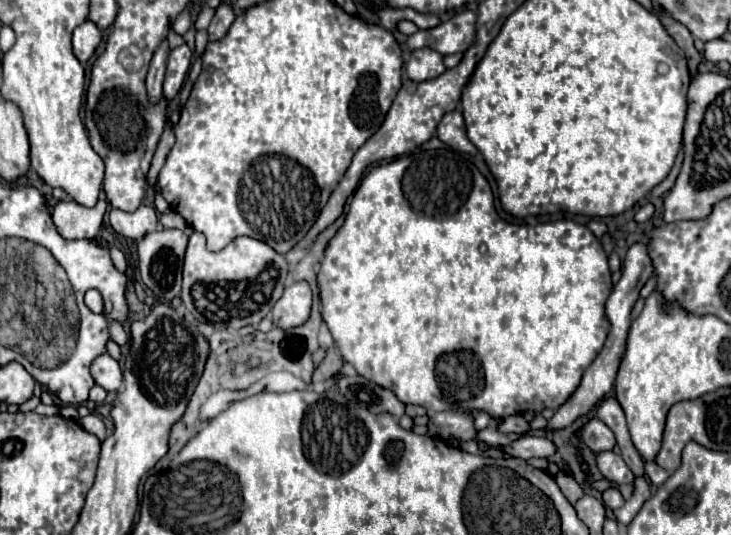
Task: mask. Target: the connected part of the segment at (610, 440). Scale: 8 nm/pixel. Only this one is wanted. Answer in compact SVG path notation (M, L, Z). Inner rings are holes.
M593 417L591 421L587 421L581 427L579 435L581 435L581 441L585 443L585 447L589 447L593 453L607 451L607 449L615 447L615 435L613 435L613 431L603 421L599 421L597 417Z

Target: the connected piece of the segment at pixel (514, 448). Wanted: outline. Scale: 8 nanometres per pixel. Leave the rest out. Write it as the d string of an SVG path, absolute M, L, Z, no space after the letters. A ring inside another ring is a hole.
M525 435L517 441L513 441L509 447L503 447L509 455L519 457L519 459L531 459L531 457L543 457L549 459L555 455L557 445L553 441L549 441L547 437L539 437L539 435Z

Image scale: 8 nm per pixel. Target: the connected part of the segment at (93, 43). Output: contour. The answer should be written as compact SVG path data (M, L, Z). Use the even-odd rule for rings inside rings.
M85 21L73 31L73 53L85 65L101 43L101 31L95 23Z

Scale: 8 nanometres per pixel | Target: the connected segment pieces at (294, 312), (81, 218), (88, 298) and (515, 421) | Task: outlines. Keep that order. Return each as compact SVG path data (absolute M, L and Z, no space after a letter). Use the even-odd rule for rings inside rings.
M307 281L293 283L285 289L283 297L273 307L273 323L277 327L297 327L303 325L311 311L311 289Z
M59 201L53 207L53 223L61 237L65 239L95 239L103 225L105 201L99 201L95 207L83 207L75 201Z
M89 289L89 291L85 293L85 305L87 305L91 311L95 311L95 313L103 311L103 299L101 299L99 291L95 291L95 289Z
M513 415L499 423L499 431L501 433L527 433L531 429L529 429L529 423L523 419L523 415Z

